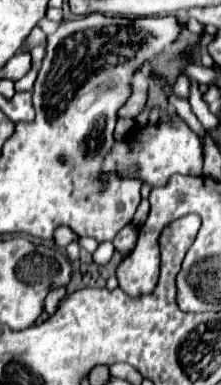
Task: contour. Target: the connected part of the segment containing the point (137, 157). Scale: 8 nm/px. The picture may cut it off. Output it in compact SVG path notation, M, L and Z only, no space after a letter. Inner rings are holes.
M175 116L173 122L159 120L157 126L147 126L143 132L137 136L125 138L125 142L115 142L111 148L111 154L103 162L103 172L117 172L121 178L129 176L129 166L137 164L139 166L139 178L145 184L151 184L153 188L167 184L167 180L173 174L191 174L199 176L203 168L203 152L201 152L201 142L197 134L179 118Z

